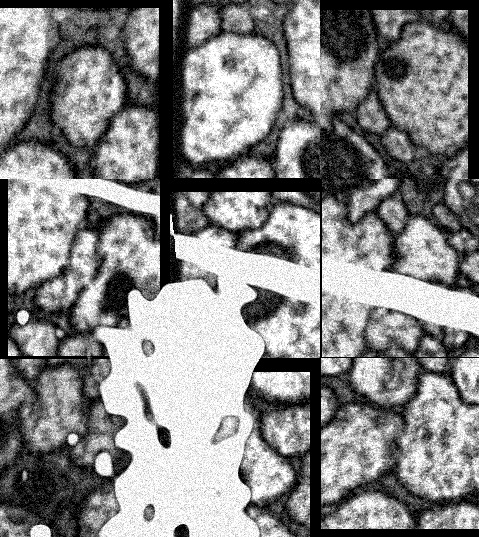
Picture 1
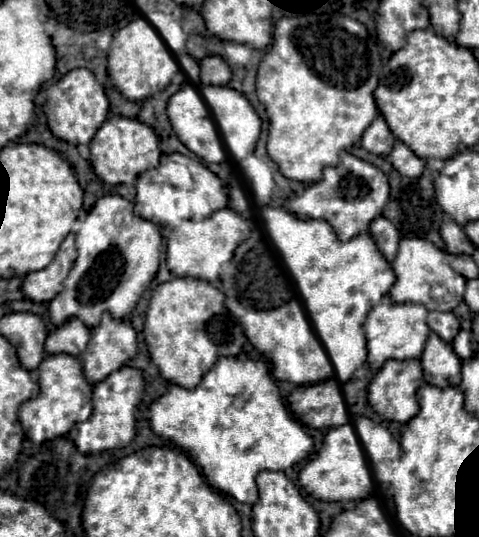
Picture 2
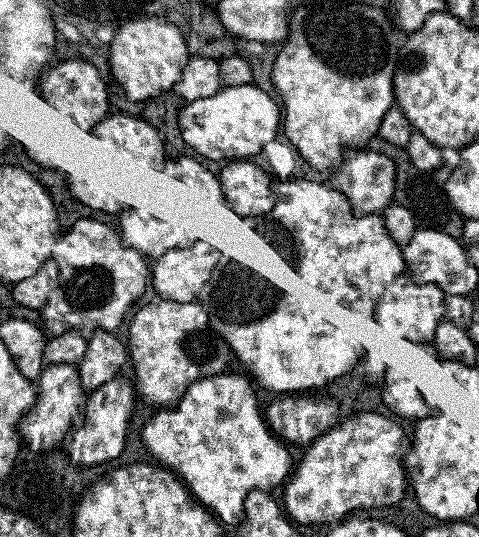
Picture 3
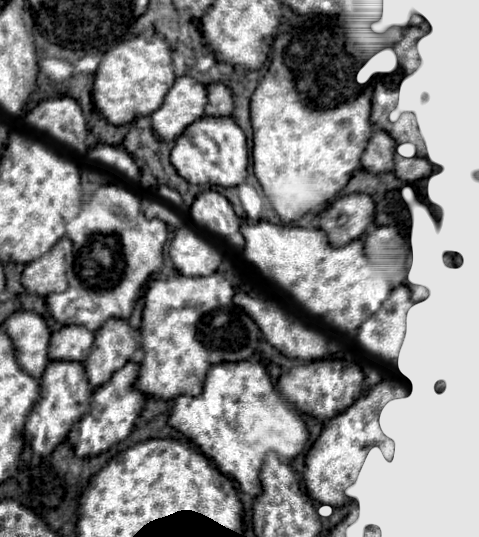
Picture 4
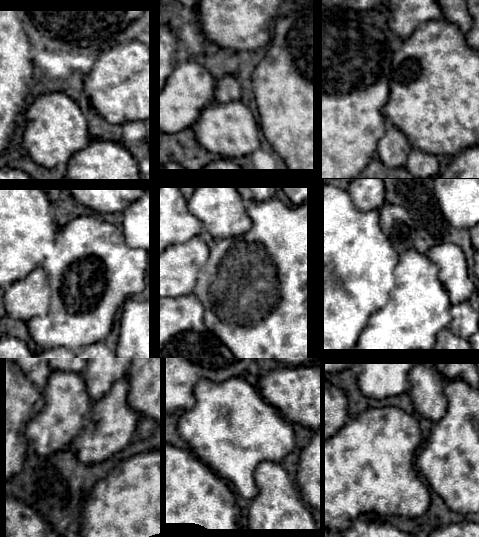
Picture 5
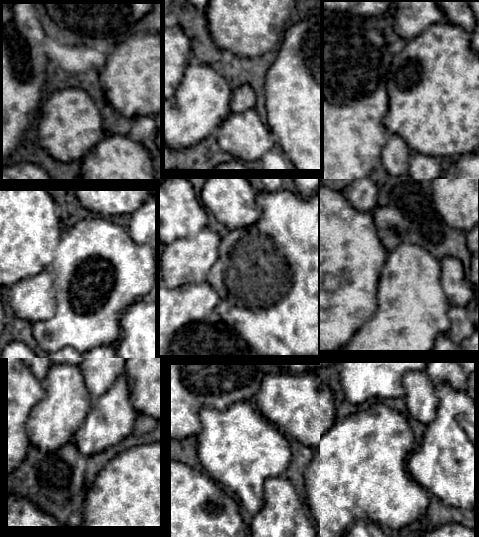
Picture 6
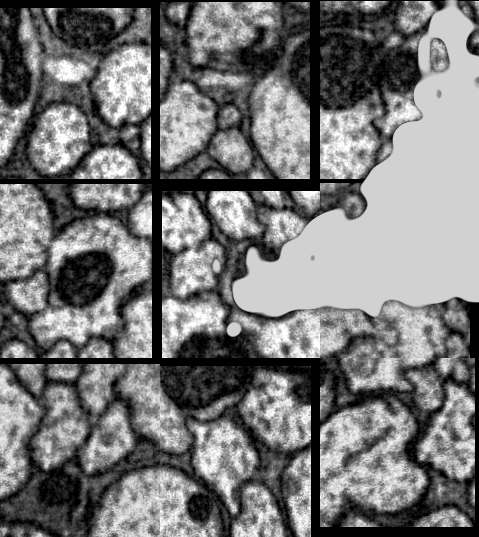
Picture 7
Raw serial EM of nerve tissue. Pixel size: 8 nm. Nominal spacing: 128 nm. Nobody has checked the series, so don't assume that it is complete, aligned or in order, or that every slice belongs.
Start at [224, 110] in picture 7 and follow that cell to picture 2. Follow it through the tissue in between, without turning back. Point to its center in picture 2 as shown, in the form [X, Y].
[214, 72]

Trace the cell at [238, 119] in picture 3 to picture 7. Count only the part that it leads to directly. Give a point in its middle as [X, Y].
[229, 148]

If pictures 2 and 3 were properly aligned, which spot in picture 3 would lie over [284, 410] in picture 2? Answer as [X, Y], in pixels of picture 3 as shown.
[270, 423]

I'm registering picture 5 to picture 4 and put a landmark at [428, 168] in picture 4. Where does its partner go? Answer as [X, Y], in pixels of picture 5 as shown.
[437, 166]

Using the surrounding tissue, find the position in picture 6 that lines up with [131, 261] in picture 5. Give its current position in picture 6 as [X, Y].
[137, 262]

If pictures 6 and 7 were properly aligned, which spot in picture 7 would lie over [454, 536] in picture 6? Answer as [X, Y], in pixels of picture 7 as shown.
[448, 512]

